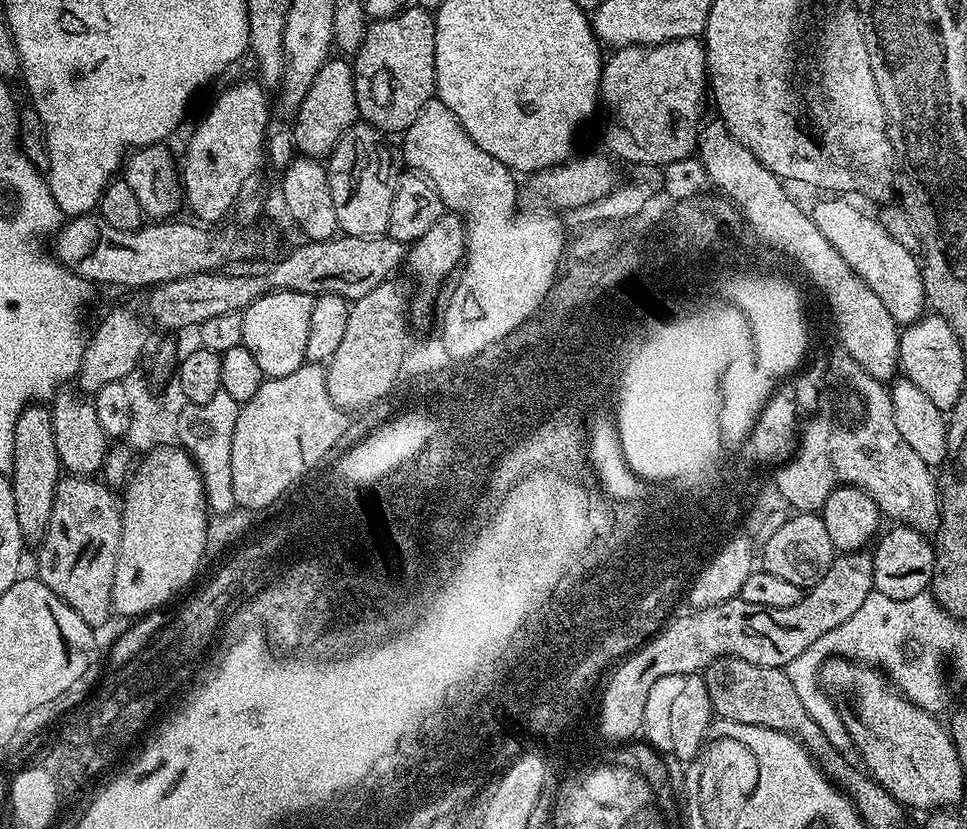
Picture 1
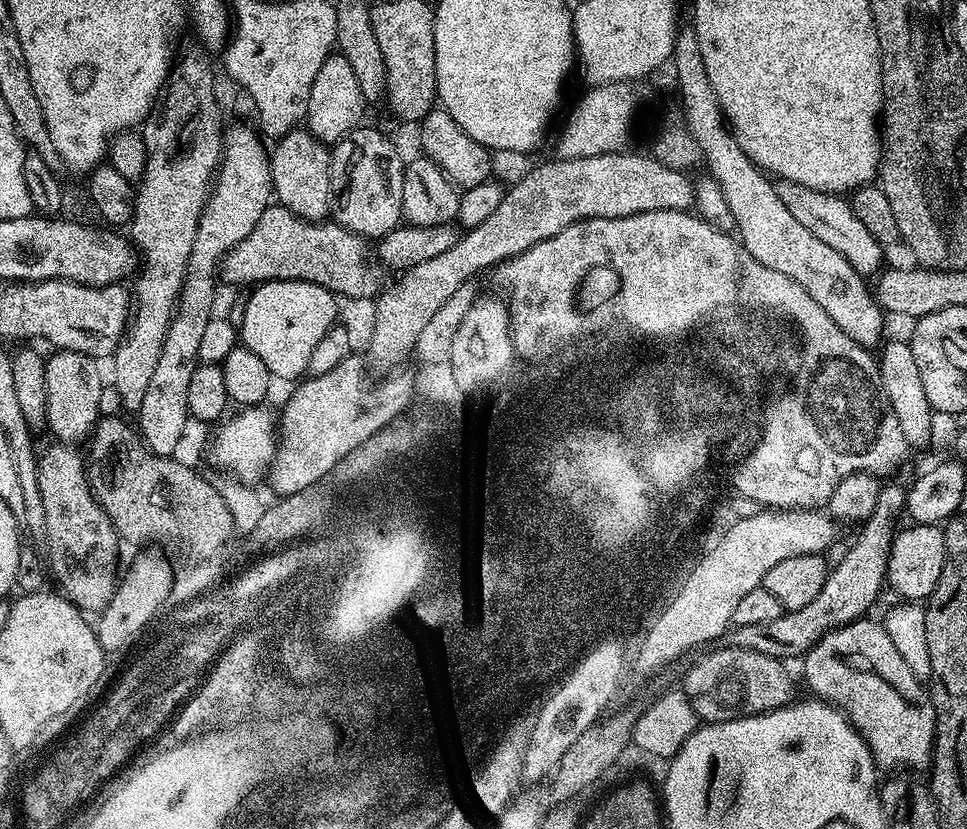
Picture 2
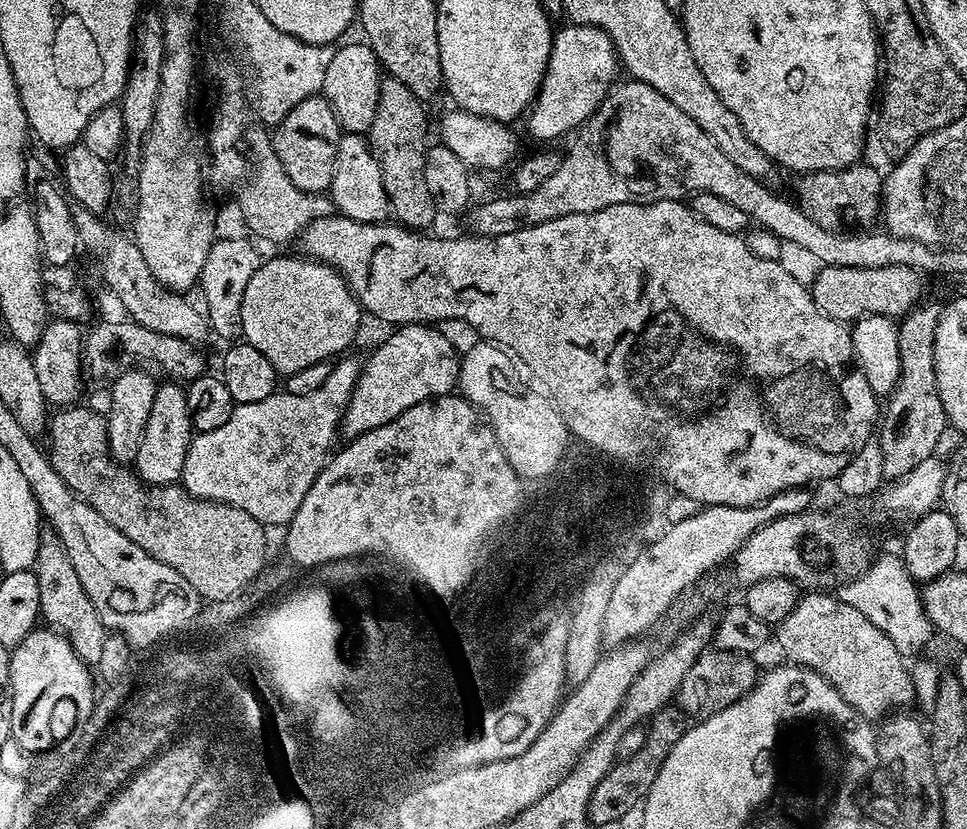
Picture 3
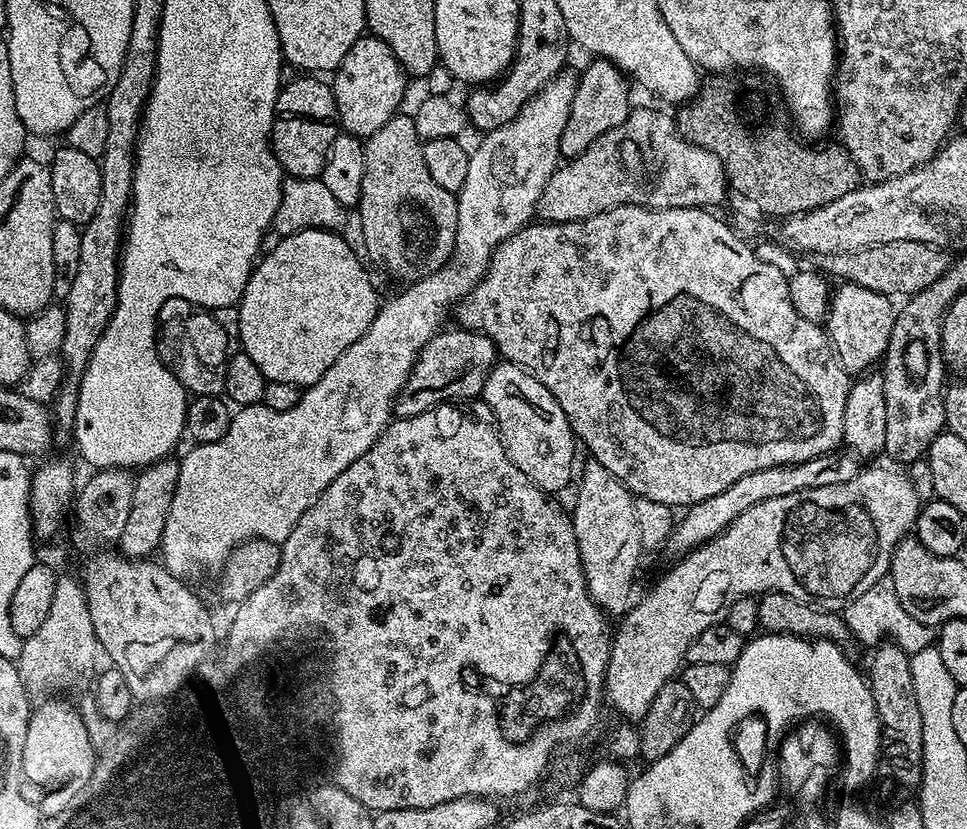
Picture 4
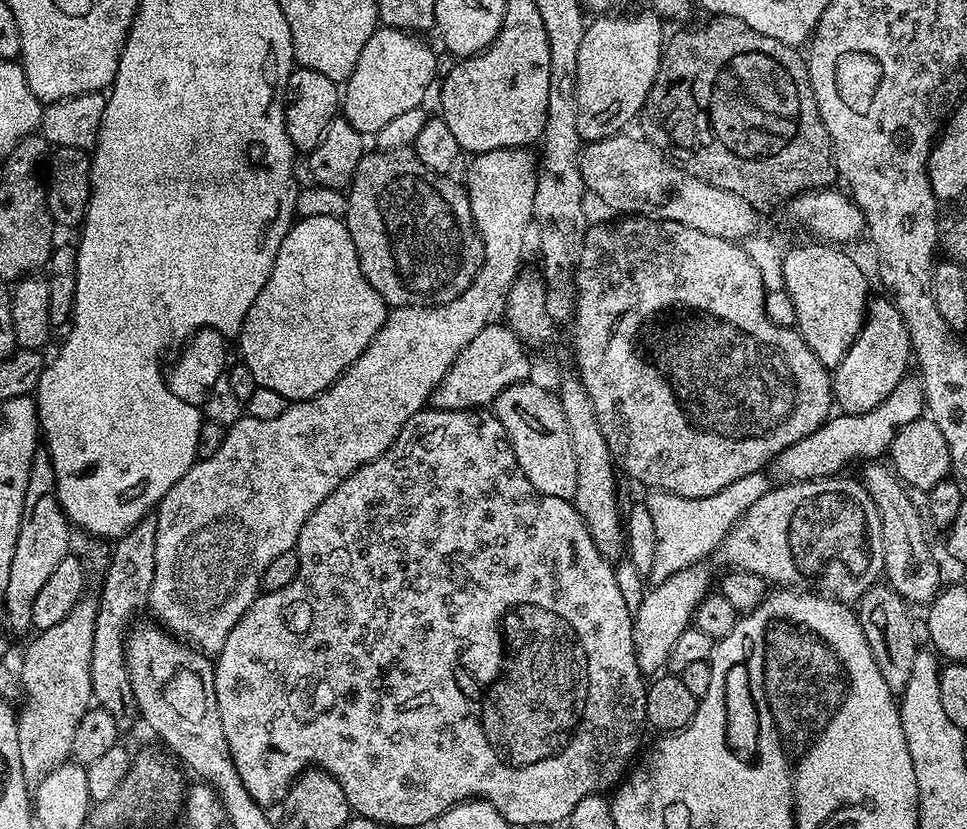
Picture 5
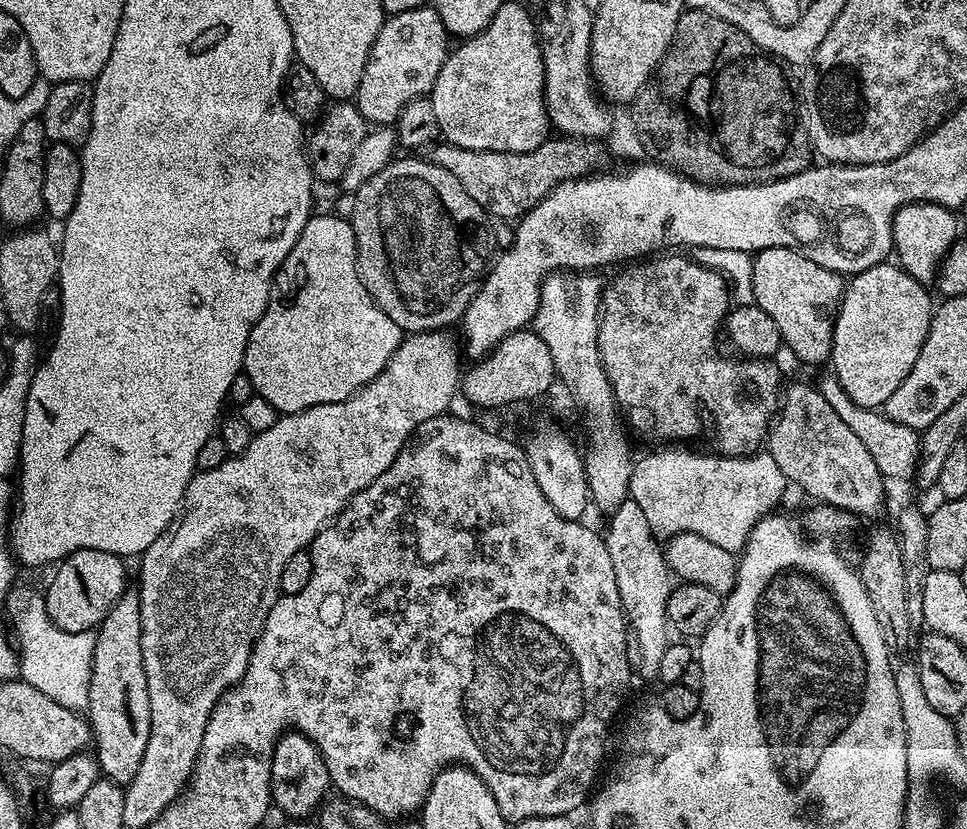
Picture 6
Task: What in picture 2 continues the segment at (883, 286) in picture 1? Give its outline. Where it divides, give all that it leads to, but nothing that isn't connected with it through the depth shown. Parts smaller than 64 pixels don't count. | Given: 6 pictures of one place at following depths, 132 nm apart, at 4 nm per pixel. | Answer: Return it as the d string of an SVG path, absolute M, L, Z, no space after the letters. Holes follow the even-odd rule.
M777 179L774 185L778 198L782 198L782 206L786 206L790 214L794 214L797 222L802 222L802 226L806 226L806 230L810 230L814 238L822 238L822 242L826 242L830 250L838 250L838 254L842 254L842 258L846 258L846 262L850 262L850 266L854 266L854 270L861 276L871 277L881 267L882 246L866 230L866 226L858 222L847 199L836 194L810 190L810 186L802 186L789 180Z

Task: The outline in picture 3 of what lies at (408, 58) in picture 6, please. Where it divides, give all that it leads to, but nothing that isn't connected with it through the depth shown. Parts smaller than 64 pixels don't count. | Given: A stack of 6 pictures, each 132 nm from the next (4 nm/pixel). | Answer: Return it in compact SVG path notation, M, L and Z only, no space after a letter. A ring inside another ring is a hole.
M367 42L343 44L335 49L330 64L326 67L322 95L330 102L345 133L367 134L374 122L374 110L378 110L382 65Z

